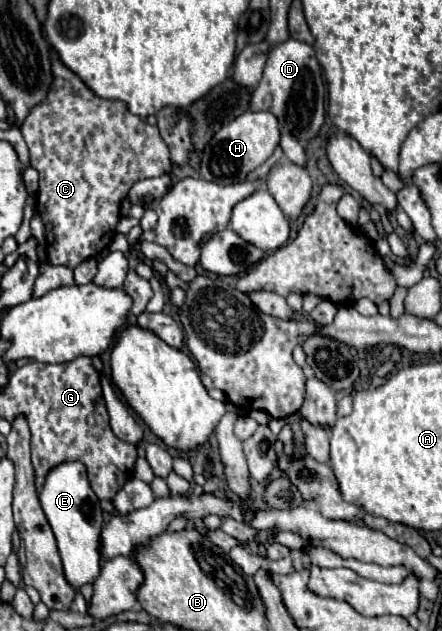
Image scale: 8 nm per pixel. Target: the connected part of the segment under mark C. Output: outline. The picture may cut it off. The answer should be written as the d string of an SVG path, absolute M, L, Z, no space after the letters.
M52 53L52 71L56 71L56 83L52 83L52 91L48 93L48 99L40 107L32 109L32 115L28 115L28 119L24 119L24 127L20 127L20 131L24 135L24 141L26 141L28 149L30 149L30 165L40 173L40 181L38 181L40 189L38 189L38 195L36 195L36 209L38 209L38 213L42 217L44 227L46 227L46 255L48 255L48 263L52 263L52 265L66 265L66 267L74 269L78 263L82 263L84 259L96 257L98 253L102 253L102 249L106 249L112 243L112 239L114 239L112 233L116 233L116 223L120 219L120 203L126 199L126 195L132 189L132 185L142 181L142 179L160 177L164 173L170 173L172 171L172 163L168 159L168 147L160 139L158 127L144 123L138 115L132 115L122 101L102 99L102 103L100 103L100 97L96 97L82 83L82 79L76 73L72 73L68 67L64 67L54 53Z

